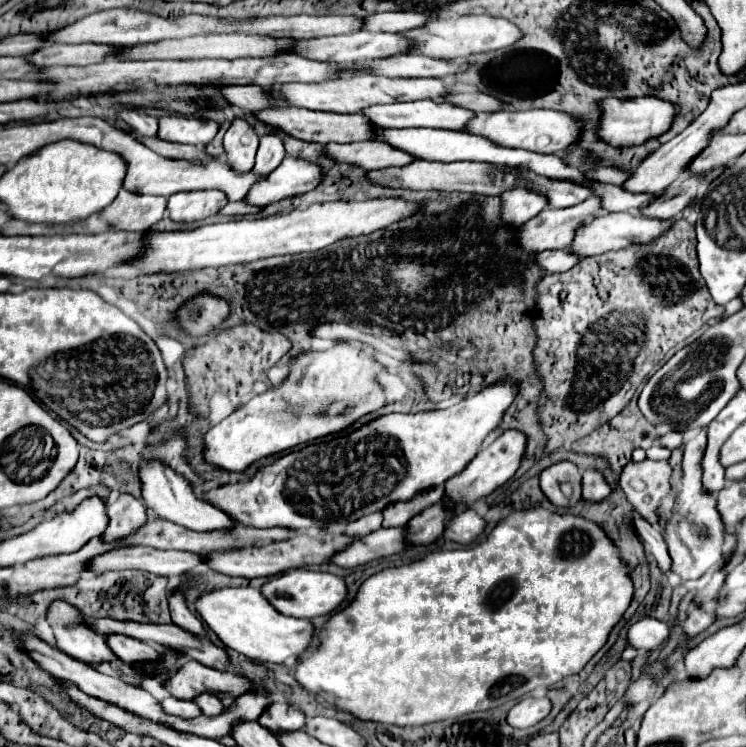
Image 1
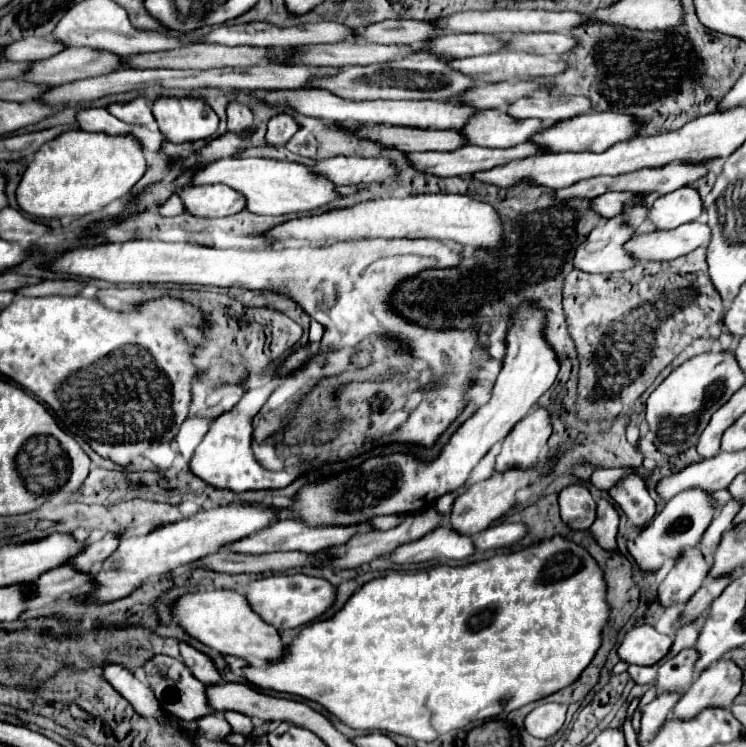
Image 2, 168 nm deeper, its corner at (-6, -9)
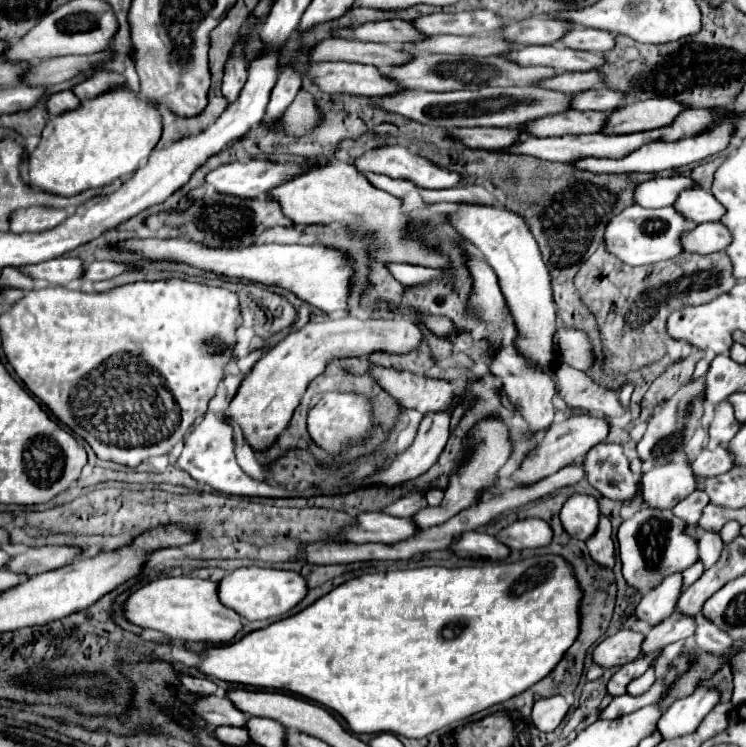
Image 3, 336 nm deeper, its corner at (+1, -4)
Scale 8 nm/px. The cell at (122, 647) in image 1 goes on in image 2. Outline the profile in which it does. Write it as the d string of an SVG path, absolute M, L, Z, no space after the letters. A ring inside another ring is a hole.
M155 655L153 659L149 659L145 663L145 673L147 673L147 679L151 683L151 689L157 697L157 701L161 703L161 709L183 719L189 727L195 727L195 721L199 717L213 713L213 709L207 705L205 685L201 681L193 679L193 673L189 671L189 667L185 667L183 661L167 657L167 655ZM157 679L159 679L159 683L155 683Z

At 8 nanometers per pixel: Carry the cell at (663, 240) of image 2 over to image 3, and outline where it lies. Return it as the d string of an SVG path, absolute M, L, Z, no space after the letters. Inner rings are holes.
M720 222L698 224L682 238L682 244L686 252L696 252L696 254L724 252L726 246L730 244L730 230L726 230L726 226Z

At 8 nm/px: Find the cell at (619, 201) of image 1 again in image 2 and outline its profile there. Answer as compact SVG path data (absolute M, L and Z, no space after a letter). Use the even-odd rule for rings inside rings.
M693 187L675 189L669 195L661 195L649 207L647 221L657 229L673 229L683 223L695 221L701 215L703 203Z

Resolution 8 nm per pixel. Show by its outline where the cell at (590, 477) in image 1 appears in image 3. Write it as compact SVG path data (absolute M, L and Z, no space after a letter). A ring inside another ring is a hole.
M606 516L600 518L596 534L586 542L590 556L594 562L606 568L614 568L614 540L612 540L612 526Z

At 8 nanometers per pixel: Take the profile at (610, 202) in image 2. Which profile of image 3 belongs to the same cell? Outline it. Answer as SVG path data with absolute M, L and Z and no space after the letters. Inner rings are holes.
M670 176L670 178L652 178L652 182L642 182L634 196L636 204L644 208L664 208L672 206L682 190L700 188L698 182L694 182L688 176Z

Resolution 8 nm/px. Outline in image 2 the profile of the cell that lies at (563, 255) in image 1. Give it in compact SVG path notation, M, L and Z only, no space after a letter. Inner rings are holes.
M621 217L607 219L587 235L581 247L577 247L573 255L573 267L589 273L613 273L631 269L637 261L623 251L623 243L631 237L633 231L635 229L621 223Z

